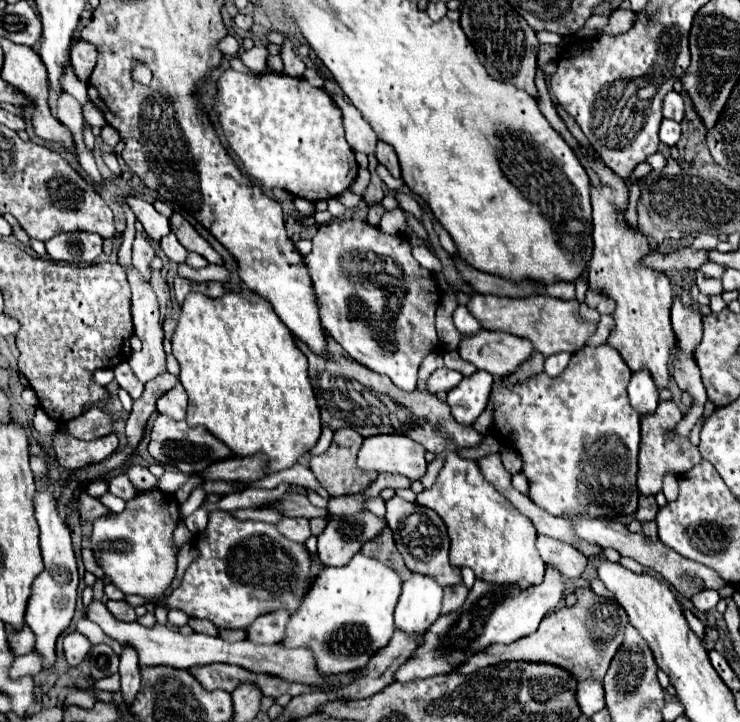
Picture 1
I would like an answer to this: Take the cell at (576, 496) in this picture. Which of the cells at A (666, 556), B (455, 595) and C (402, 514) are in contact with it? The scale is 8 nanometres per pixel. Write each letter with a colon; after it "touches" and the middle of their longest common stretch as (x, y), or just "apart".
A: touches (592, 517)
B: apart
C: apart

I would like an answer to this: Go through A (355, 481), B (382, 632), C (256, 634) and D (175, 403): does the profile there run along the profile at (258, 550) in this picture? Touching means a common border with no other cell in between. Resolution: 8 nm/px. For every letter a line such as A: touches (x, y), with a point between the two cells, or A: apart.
A: apart
B: touches (302, 599)
C: touches (264, 613)
D: apart

